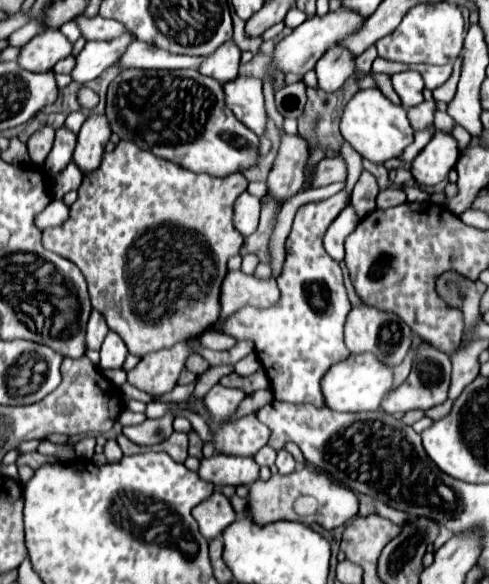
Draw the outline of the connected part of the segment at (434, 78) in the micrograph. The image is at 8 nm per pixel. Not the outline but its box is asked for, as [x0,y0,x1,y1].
[412,63,452,91]

